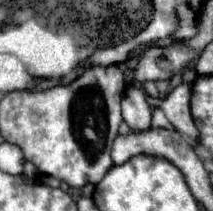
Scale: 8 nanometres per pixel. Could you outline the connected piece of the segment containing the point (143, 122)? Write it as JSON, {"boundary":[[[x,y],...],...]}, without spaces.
{"boundary":[[[130,86],[122,100],[122,116],[130,126],[130,132],[146,132],[150,128],[150,106],[146,104],[146,92]]]}

